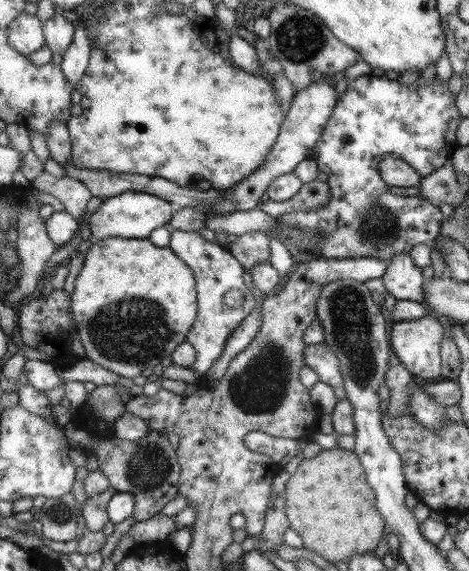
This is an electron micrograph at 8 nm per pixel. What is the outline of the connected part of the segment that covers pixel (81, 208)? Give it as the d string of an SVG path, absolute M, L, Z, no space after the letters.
M42 172L30 182L30 188L40 193L48 193L56 197L62 205L62 209L74 219L79 219L85 212L90 192L77 179L66 175L56 178L47 172Z

